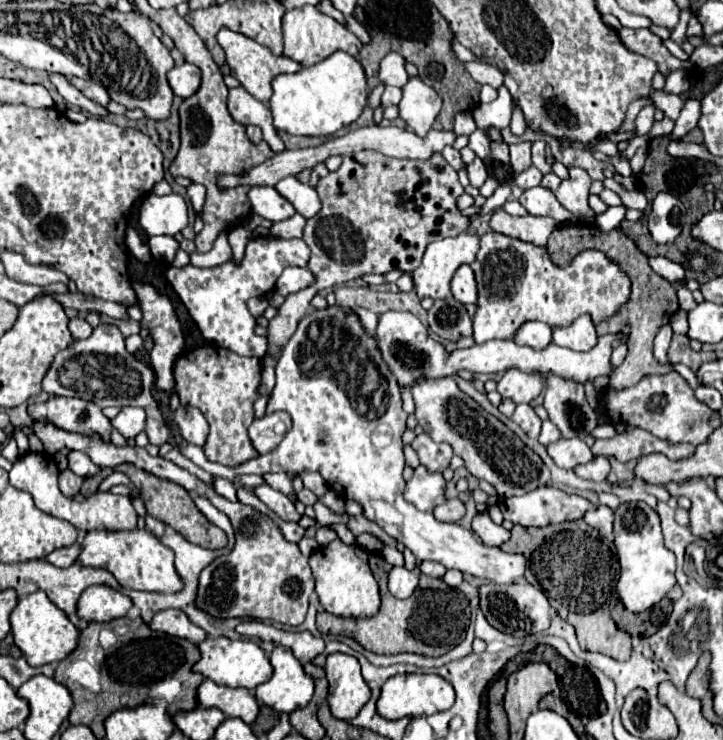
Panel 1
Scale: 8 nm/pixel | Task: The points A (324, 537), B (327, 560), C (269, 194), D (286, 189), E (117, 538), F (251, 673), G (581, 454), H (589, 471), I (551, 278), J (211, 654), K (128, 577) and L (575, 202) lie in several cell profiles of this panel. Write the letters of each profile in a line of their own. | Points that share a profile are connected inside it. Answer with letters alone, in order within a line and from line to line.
A
B
C
D
E K
F J
G
H
I
L

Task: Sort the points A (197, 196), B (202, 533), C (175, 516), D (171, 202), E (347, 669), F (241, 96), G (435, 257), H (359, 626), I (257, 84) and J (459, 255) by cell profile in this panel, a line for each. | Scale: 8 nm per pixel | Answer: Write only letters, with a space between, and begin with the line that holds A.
A
B C
D
E
F
G J
H
I

